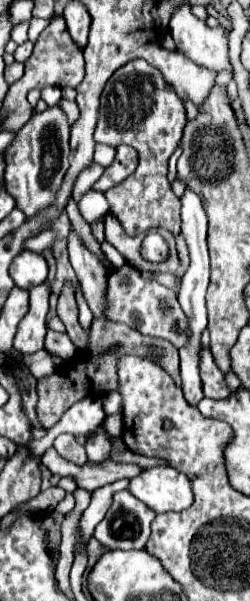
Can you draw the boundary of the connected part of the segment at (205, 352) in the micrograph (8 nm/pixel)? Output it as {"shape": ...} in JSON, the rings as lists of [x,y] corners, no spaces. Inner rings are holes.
{"shape":[[[200,344],[200,380],[202,380],[202,390],[206,398],[214,398],[214,400],[224,400],[230,396],[230,390],[224,382],[224,374],[220,372],[220,368],[214,364],[212,352]]]}

